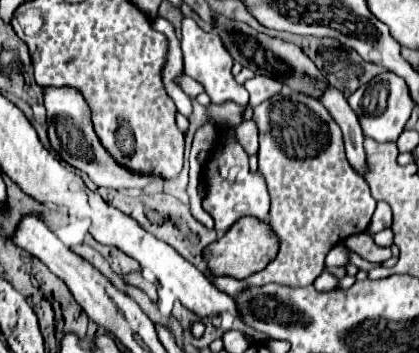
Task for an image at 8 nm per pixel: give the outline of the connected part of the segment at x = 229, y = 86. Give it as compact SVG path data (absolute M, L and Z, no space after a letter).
M183 18L183 24L181 24L181 52L183 52L183 70L185 70L185 74L195 78L205 88L211 102L233 100L241 106L245 106L249 102L247 90L241 84L237 84L233 74L231 74L233 58L227 52L225 44L223 44L223 40L217 32L203 32L193 18Z

